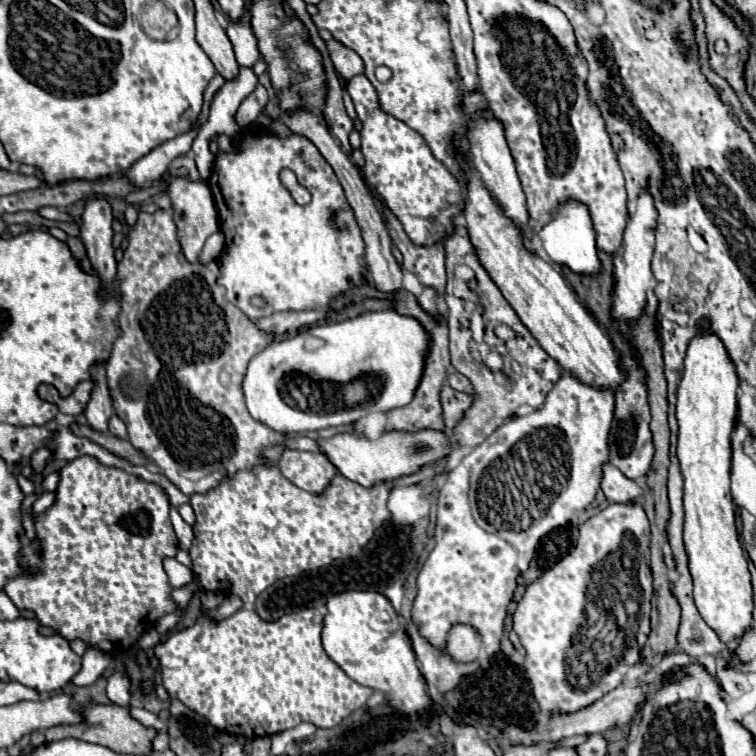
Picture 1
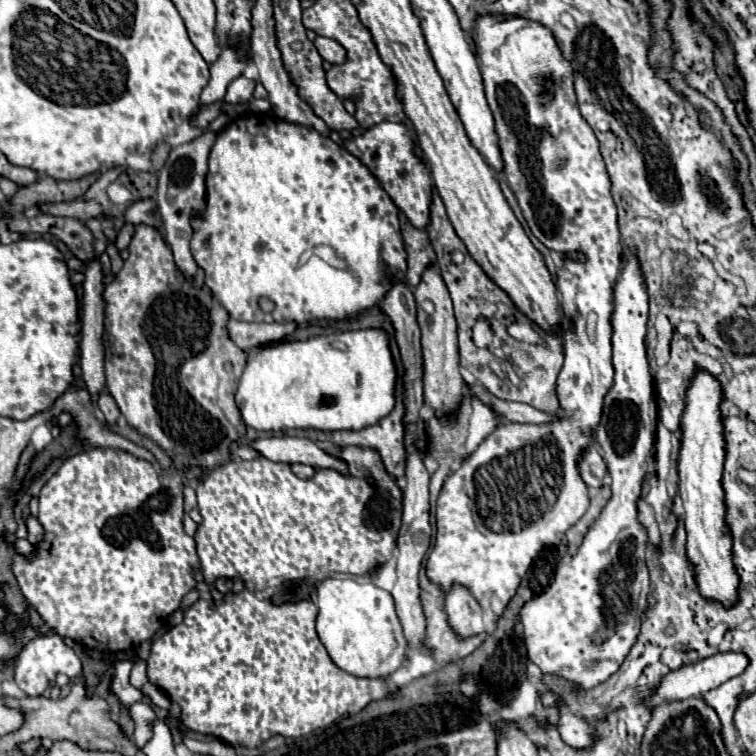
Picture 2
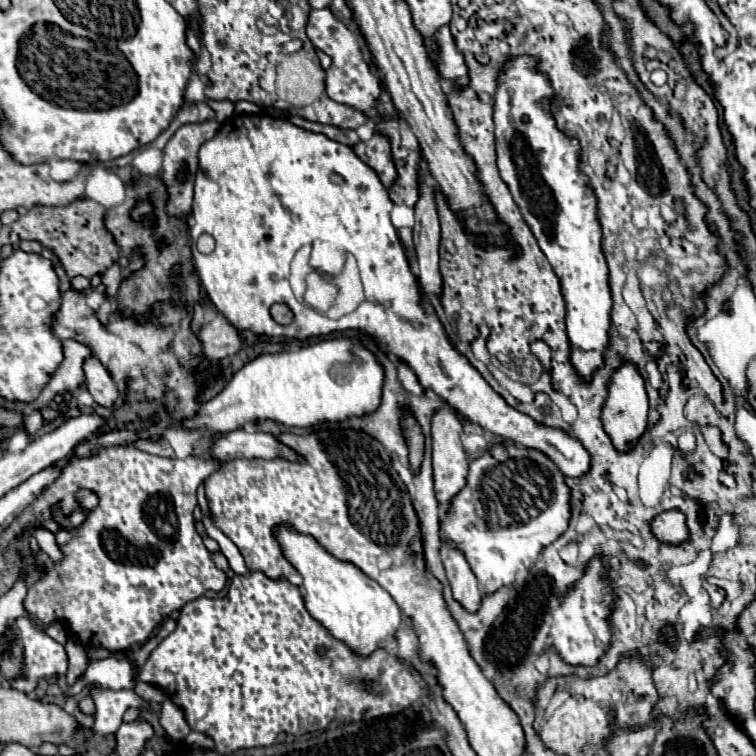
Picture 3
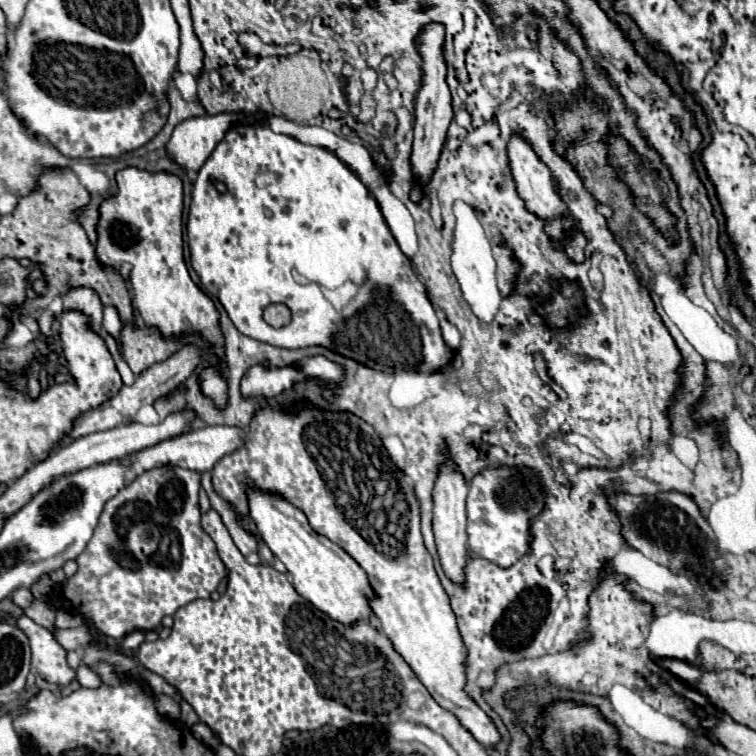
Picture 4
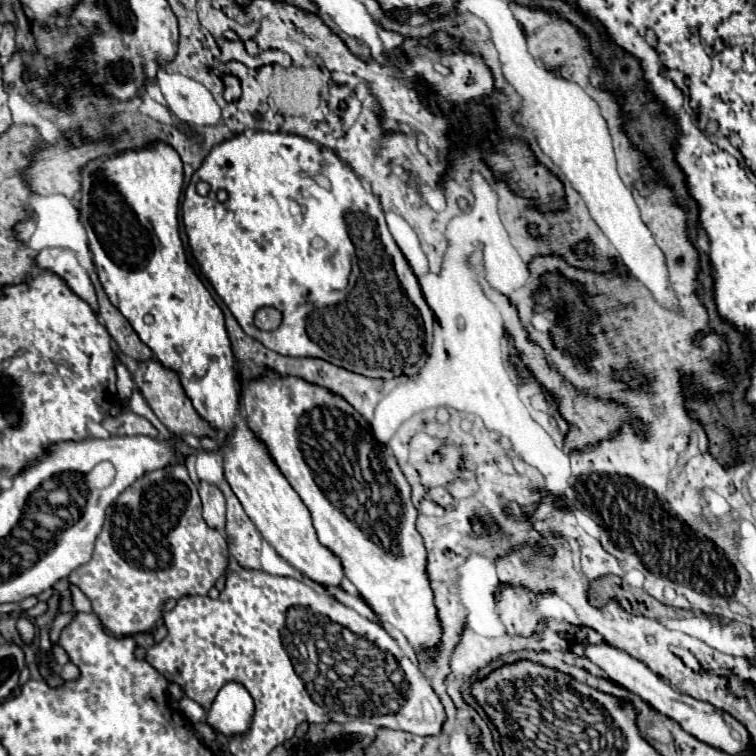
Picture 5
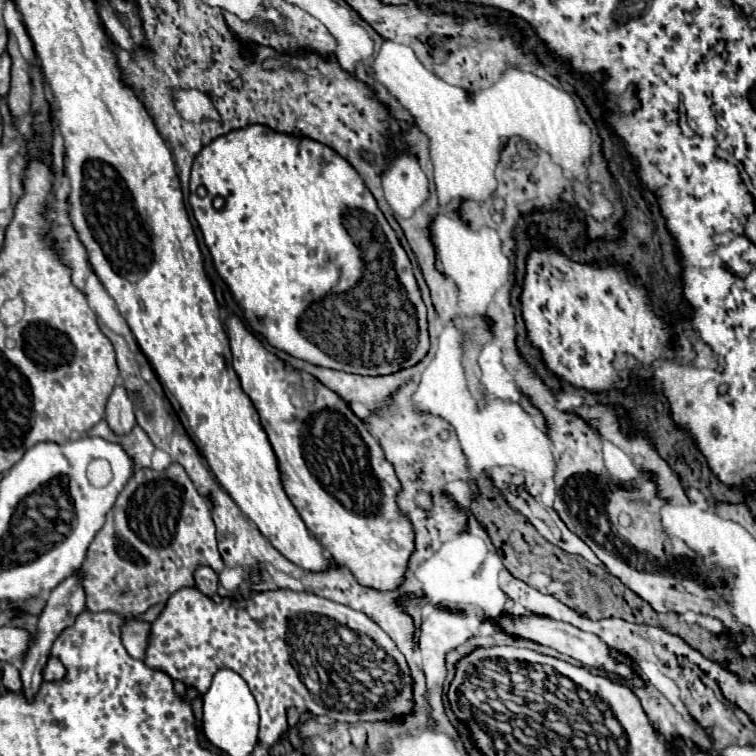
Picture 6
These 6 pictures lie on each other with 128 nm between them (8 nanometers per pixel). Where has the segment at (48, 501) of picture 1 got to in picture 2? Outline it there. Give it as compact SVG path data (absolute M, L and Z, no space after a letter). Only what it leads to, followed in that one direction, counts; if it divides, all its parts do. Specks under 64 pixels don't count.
M30 514L26 519L26 527L28 531L28 540L32 545L38 544L42 539L44 535L44 530L41 524L39 523L36 518L32 518L32 515Z

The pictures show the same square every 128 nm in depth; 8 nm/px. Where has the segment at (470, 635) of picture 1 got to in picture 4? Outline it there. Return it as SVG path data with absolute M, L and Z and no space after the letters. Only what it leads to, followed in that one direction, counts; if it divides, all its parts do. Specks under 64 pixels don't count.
M452 464L444 466L434 486L434 538L438 546L440 564L452 582L464 582L464 564L468 558L468 536L466 536L466 496L468 486L464 478L454 472Z

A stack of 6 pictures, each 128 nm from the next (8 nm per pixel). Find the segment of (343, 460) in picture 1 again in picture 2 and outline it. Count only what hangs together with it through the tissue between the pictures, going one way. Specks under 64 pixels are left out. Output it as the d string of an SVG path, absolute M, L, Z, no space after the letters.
M288 434L272 438L256 438L250 444L258 454L272 462L286 462L286 464L308 464L314 468L336 468L346 472L346 464L330 454L326 454L316 442L308 438L298 438Z

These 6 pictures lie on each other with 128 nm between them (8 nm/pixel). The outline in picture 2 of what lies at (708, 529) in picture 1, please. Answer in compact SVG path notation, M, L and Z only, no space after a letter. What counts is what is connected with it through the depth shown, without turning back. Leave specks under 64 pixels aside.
M698 372L686 392L686 408L682 418L682 448L678 460L680 498L684 502L688 558L696 568L696 584L700 594L724 604L736 602L738 576L732 568L732 540L724 528L724 492L722 492L722 462L724 436L720 420L720 384L706 372Z

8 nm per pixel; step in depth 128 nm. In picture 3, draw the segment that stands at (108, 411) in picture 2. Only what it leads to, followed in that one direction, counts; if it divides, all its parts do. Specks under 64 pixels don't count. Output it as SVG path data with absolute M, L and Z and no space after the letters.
M90 354L84 360L82 370L86 378L86 390L92 394L94 402L110 408L118 398L118 384L114 382L108 368L94 354Z

